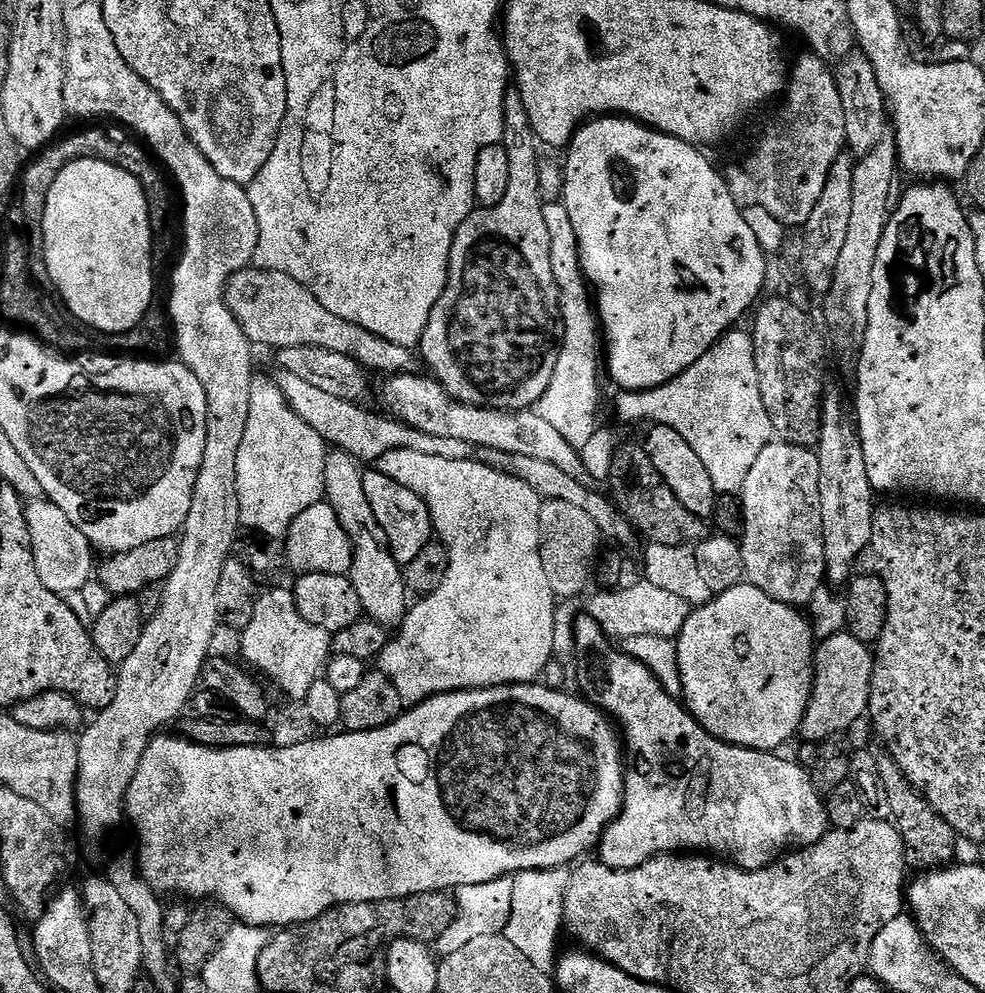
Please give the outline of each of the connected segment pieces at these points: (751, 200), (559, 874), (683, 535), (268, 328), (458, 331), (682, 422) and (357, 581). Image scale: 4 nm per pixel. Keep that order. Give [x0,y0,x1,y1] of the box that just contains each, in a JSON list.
[[726,55,846,229],[502,865,571,975],[606,443,710,548],[224,266,418,374],[418,91,564,398],[616,330,772,493],[324,451,410,630]]

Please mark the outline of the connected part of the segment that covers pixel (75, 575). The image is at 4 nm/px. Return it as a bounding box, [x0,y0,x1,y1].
[24,499,94,594]

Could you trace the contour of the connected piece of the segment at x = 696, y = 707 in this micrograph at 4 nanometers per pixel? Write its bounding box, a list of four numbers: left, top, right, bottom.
[676,583,814,753]

